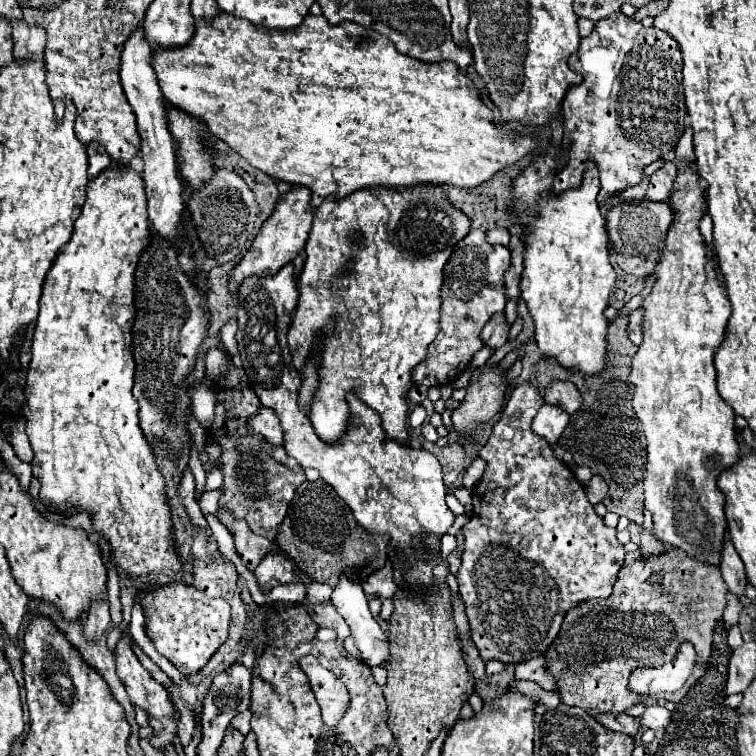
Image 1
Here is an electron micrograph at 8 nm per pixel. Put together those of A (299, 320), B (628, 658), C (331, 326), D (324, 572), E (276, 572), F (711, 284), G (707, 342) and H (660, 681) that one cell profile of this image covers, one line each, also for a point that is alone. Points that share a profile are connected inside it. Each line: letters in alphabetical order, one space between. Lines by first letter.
A C
B
D
E
F G
H

